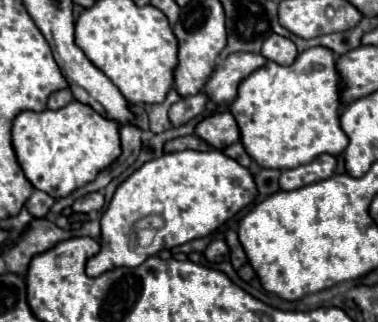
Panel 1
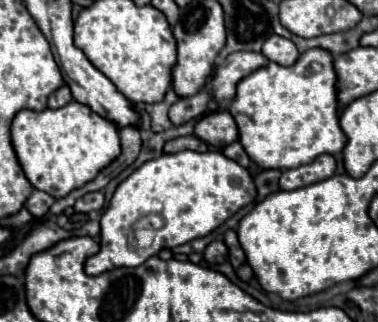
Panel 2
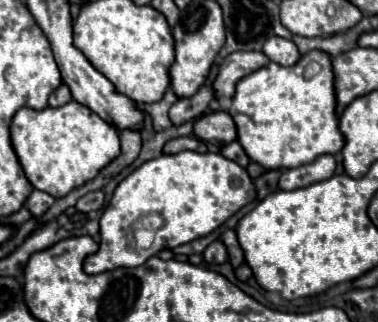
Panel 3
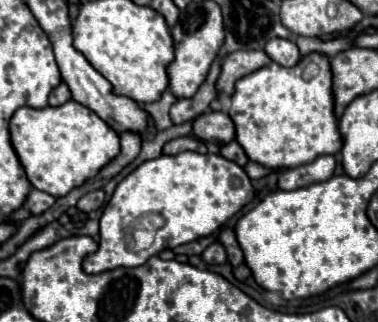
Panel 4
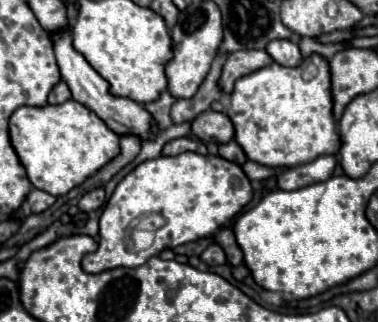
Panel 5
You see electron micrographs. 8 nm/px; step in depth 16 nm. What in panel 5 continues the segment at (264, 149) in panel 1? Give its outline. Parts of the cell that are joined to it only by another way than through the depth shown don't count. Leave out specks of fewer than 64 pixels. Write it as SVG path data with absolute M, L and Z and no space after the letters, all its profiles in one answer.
M310 56L296 68L286 68L274 62L262 70L242 76L234 84L226 114L234 124L234 140L242 146L248 160L262 166L298 166L312 162L322 154L336 154L340 146L332 116L330 68L328 62L320 56Z

